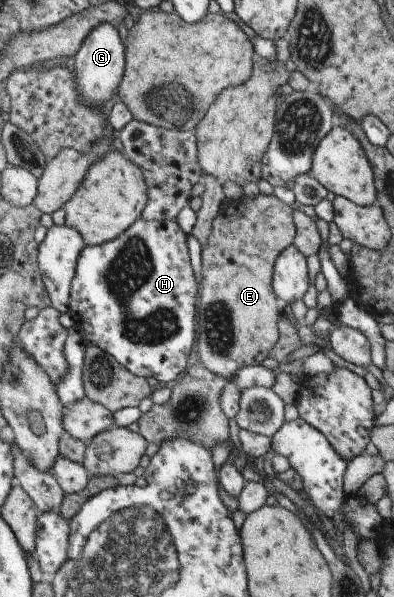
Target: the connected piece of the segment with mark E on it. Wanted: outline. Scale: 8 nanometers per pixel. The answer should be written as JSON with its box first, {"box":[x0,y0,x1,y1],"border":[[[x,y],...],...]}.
{"box":[198,193,297,381],"border":[[[259,193],[255,197],[243,196],[238,200],[228,200],[222,204],[208,245],[203,249],[204,279],[201,283],[201,305],[199,318],[201,338],[198,340],[199,361],[214,373],[233,381],[235,375],[246,366],[264,363],[281,338],[281,314],[283,304],[277,291],[273,289],[273,277],[277,259],[281,257],[297,237],[294,209],[283,202],[275,193]]]}

